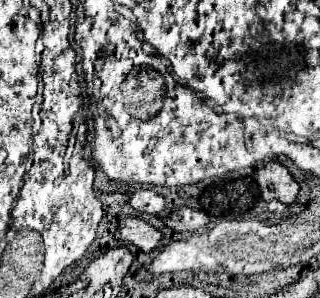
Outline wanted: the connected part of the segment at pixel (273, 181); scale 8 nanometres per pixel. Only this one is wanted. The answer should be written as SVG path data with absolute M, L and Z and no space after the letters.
M281 162L265 164L257 174L257 184L261 190L261 198L267 202L277 198L283 204L291 204L299 194L299 182Z

